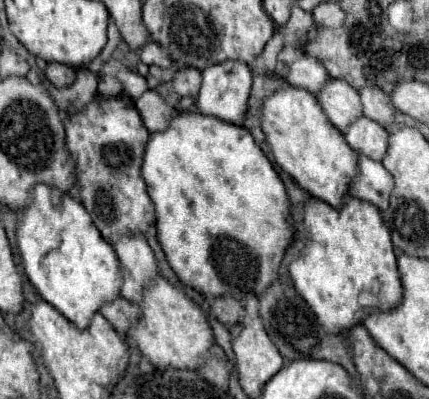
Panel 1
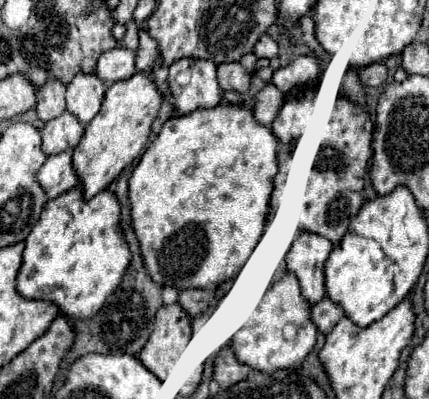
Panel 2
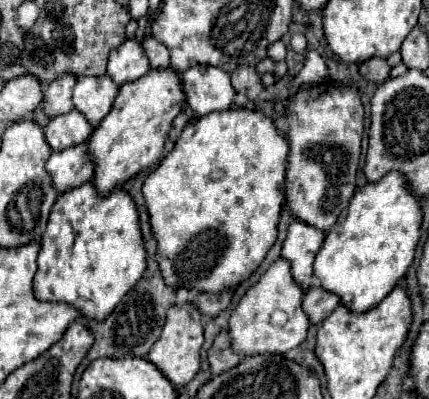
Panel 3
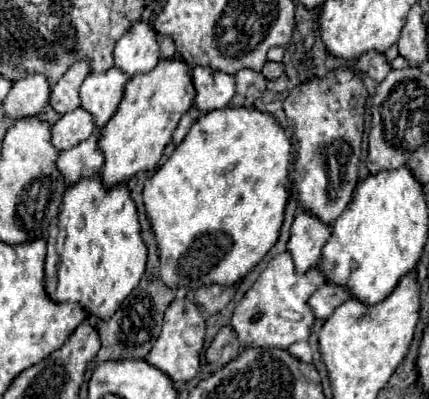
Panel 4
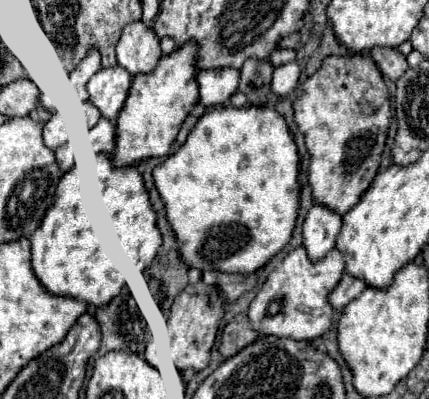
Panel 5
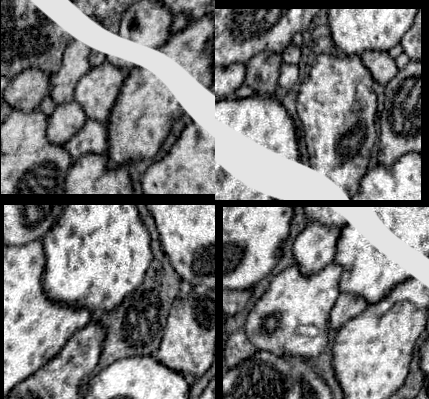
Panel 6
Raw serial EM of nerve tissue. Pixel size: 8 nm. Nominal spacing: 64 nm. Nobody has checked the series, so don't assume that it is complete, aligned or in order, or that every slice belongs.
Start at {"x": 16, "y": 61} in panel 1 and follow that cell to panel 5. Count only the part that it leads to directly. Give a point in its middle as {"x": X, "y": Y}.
{"x": 426, "y": 37}

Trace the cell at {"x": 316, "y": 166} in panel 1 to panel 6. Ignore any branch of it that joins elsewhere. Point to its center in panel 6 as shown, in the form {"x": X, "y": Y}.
{"x": 154, "y": 97}

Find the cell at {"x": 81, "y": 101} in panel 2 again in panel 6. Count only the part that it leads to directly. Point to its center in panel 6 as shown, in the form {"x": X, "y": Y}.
{"x": 98, "y": 90}

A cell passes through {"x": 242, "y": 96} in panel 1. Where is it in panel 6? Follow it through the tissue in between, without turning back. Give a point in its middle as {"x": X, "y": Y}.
{"x": 224, "y": 82}

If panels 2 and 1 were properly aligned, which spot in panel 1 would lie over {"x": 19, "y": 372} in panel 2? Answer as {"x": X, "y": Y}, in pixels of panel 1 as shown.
{"x": 395, "y": 380}

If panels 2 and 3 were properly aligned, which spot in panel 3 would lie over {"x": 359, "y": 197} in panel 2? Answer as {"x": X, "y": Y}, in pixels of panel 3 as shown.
{"x": 347, "y": 191}

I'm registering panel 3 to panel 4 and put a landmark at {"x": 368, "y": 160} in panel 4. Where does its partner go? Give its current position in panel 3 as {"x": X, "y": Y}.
{"x": 370, "y": 162}

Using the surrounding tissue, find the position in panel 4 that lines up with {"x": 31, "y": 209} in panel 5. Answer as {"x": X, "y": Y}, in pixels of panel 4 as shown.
{"x": 46, "y": 207}

